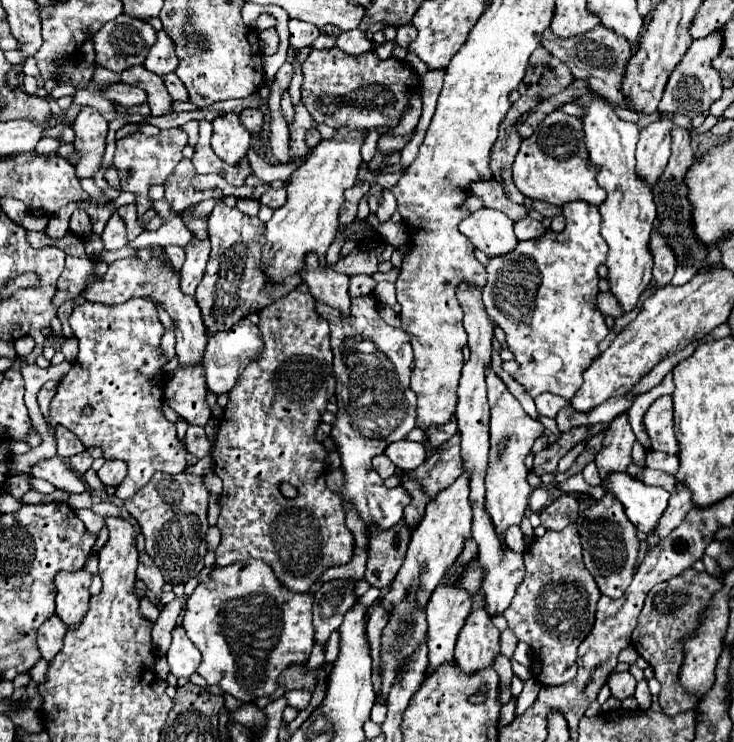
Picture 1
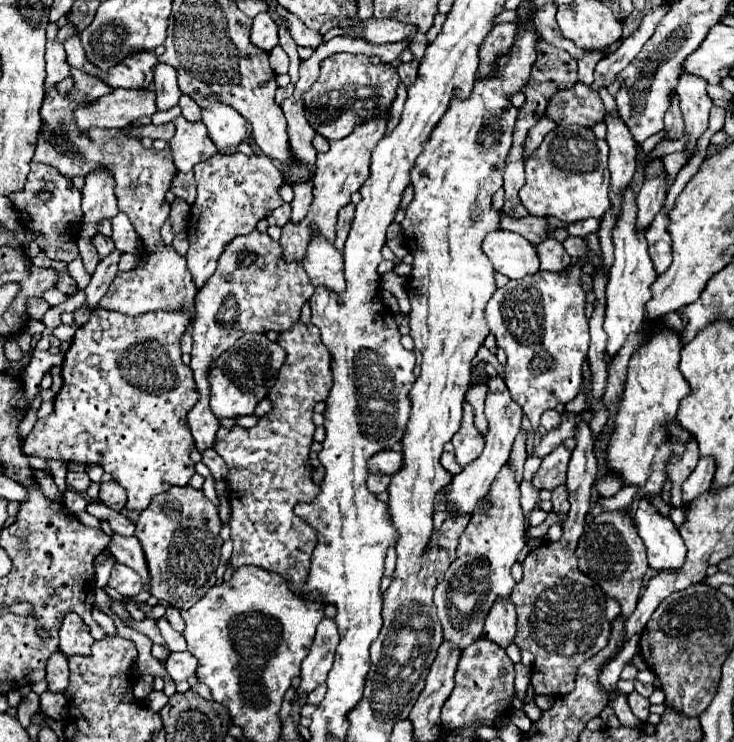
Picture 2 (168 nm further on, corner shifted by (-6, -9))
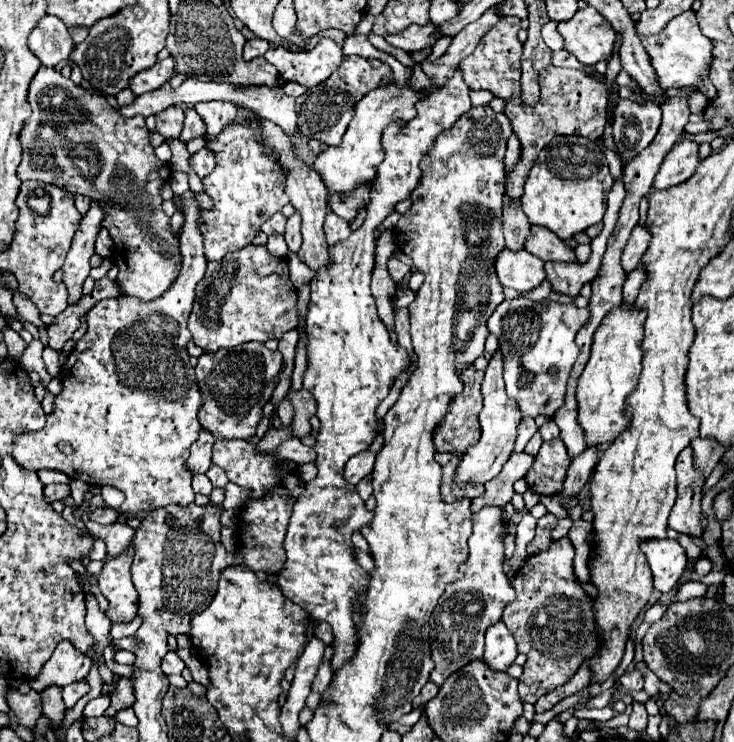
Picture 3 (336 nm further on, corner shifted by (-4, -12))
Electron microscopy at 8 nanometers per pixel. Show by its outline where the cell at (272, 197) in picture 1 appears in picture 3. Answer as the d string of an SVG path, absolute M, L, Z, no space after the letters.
M281 212L273 214L273 216L263 224L261 230L263 230L267 236L271 236L271 234L283 234L283 232L285 232L285 216L283 216Z

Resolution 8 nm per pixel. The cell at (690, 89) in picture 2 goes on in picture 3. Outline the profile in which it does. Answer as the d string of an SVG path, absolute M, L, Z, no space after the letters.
M683 140L677 146L673 146L673 150L669 152L669 156L665 156L665 160L655 176L653 188L665 190L669 186L677 186L677 184L685 182L687 178L691 178L699 164L697 150L699 150L699 144L693 140Z

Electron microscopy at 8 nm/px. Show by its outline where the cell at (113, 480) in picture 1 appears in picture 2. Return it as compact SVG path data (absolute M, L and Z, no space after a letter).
M109 481L109 483L101 483L101 493L99 493L101 501L115 509L115 511L121 511L125 507L125 489L117 483L117 481Z

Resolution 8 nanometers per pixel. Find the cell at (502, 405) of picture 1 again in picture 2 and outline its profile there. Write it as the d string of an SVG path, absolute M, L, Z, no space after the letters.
M507 463L497 481L491 485L489 501L493 503L489 513L475 509L467 529L463 531L457 547L457 559L449 565L443 581L435 589L435 605L439 619L443 623L445 639L455 647L465 649L483 633L483 621L497 597L509 597L515 579L511 577L511 567L517 561L517 555L525 547L527 521L519 503L519 483L515 481L515 469Z

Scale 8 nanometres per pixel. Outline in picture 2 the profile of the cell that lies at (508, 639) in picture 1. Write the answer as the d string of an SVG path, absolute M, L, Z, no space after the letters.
M515 663L515 693L519 699L523 699L527 685L529 685L529 679L531 679L531 669L523 667L521 663Z

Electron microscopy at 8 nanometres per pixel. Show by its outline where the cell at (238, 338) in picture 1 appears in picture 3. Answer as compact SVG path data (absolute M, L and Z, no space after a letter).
M257 342L257 354L203 354L195 368L203 394L203 406L199 410L201 428L223 440L249 440L255 436L257 426L263 418L263 406L267 400L271 400L273 390L279 382L281 362L281 352L267 350L261 342Z

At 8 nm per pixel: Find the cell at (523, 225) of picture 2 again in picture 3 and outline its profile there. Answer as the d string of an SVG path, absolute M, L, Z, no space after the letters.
M531 226L531 236L525 242L525 250L543 262L575 262L575 252L563 240L553 236L547 228Z

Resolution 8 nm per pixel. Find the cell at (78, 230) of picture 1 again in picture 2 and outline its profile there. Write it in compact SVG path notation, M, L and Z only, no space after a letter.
M97 233L97 237L95 239L91 239L91 243L95 245L95 249L99 251L99 255L101 257L105 257L107 253L111 253L113 251L113 241L111 241L111 237L105 237L105 235L101 235L101 233Z

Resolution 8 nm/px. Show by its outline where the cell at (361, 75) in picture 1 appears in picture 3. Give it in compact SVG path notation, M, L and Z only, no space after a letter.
M347 56L343 64L321 84L309 88L303 96L297 98L297 126L299 132L307 138L315 138L323 144L337 146L341 144L341 138L347 130L349 120L353 118L353 108L365 96L369 90L377 88L383 76L389 76L391 68L387 64L381 64L381 68L373 68L365 58L361 56Z

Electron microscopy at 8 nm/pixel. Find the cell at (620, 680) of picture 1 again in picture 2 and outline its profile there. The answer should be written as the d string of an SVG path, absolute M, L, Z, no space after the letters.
M631 691L629 695L627 695L627 701L629 701L629 707L631 707L631 711L633 711L633 715L643 723L643 725L647 725L647 717L649 717L649 699L647 697L643 697L643 695L639 695L637 691Z

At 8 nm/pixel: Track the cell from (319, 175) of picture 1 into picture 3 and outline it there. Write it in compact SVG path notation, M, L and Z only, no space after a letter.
M391 76L385 78L375 90L367 92L355 104L355 114L347 126L347 132L343 134L343 142L339 146L329 146L315 160L315 170L321 174L329 194L345 194L355 186L373 180L373 172L377 170L377 164L381 164L381 160L385 158L385 152L381 148L383 130L391 122L401 124L401 120L411 120L417 114L415 112L417 100L421 100L421 90L413 88L411 76L405 80L403 88L399 88L395 78Z

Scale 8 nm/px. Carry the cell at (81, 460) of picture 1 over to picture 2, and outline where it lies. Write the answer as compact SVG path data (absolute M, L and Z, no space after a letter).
M69 471L69 473L67 473L67 485L69 485L71 489L83 493L83 491L91 485L91 479L89 479L89 475L87 475L85 471L77 471L77 473Z

